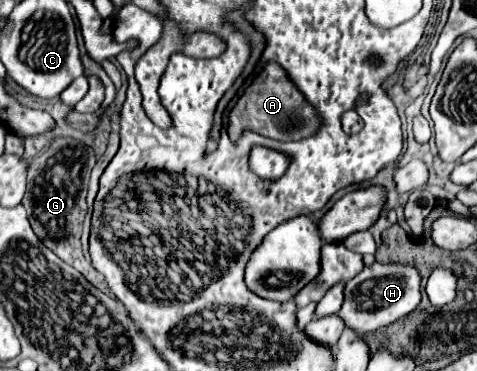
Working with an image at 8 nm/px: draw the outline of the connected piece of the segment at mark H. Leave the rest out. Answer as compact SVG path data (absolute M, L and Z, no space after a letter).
M372 263L364 267L364 271L358 273L352 281L346 283L344 301L338 311L338 317L344 321L348 329L364 335L398 321L400 317L414 311L418 303L420 303L420 275L414 267L402 263L390 265Z

